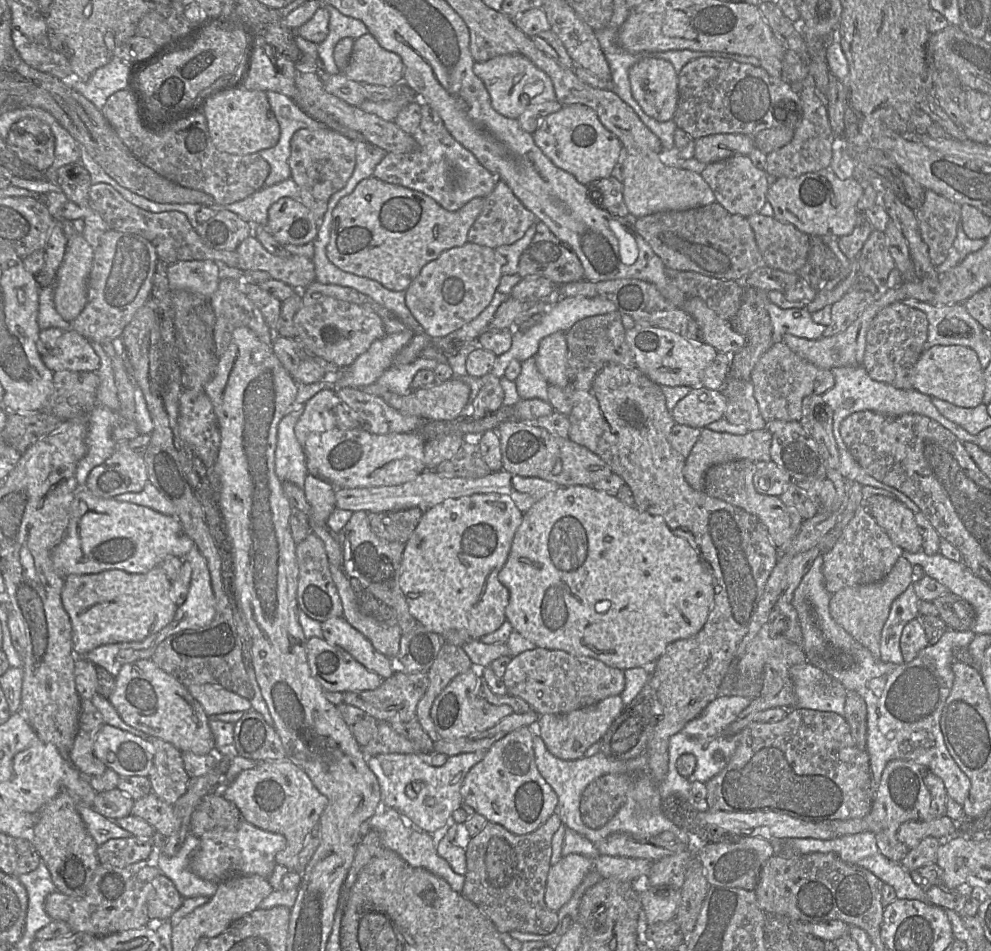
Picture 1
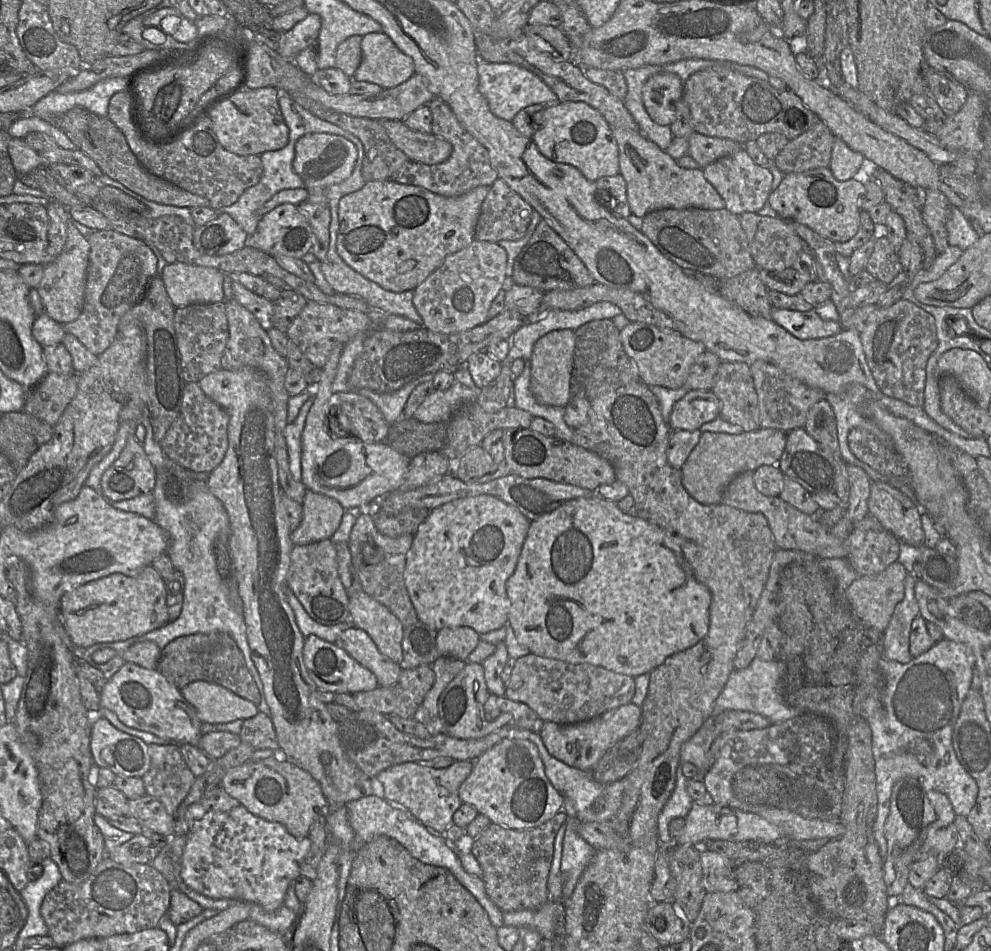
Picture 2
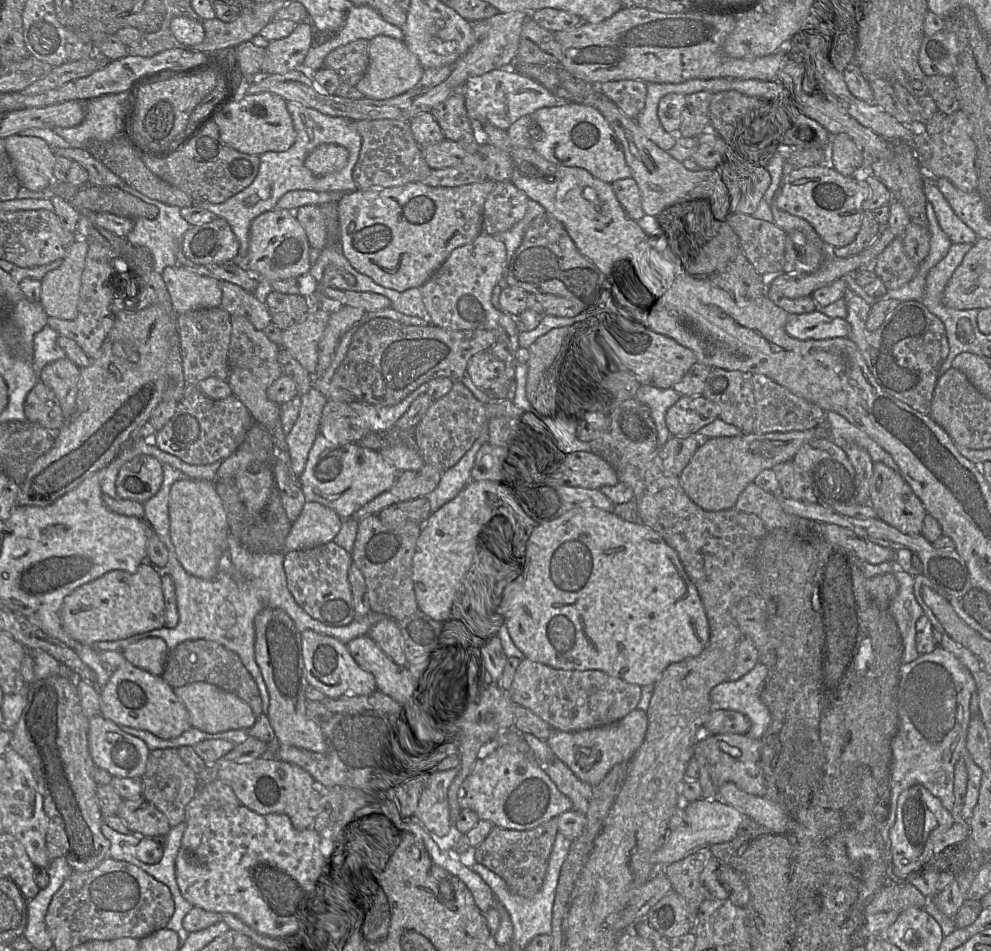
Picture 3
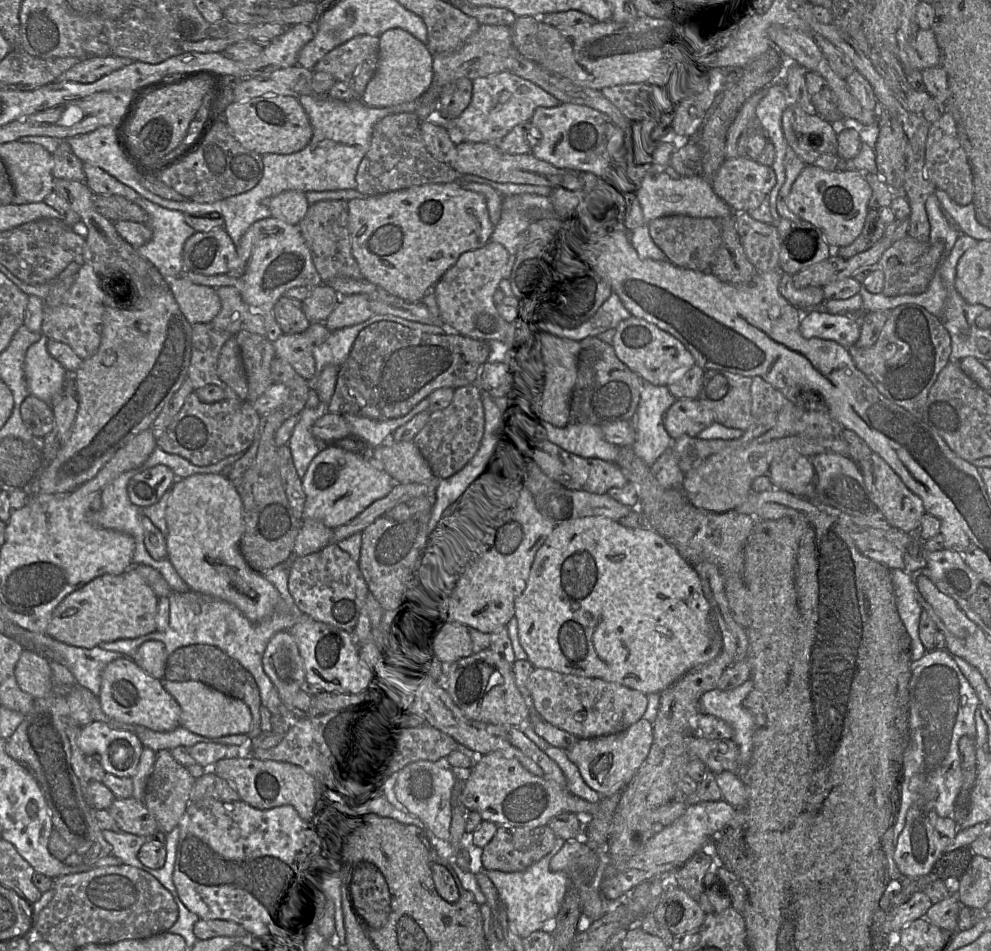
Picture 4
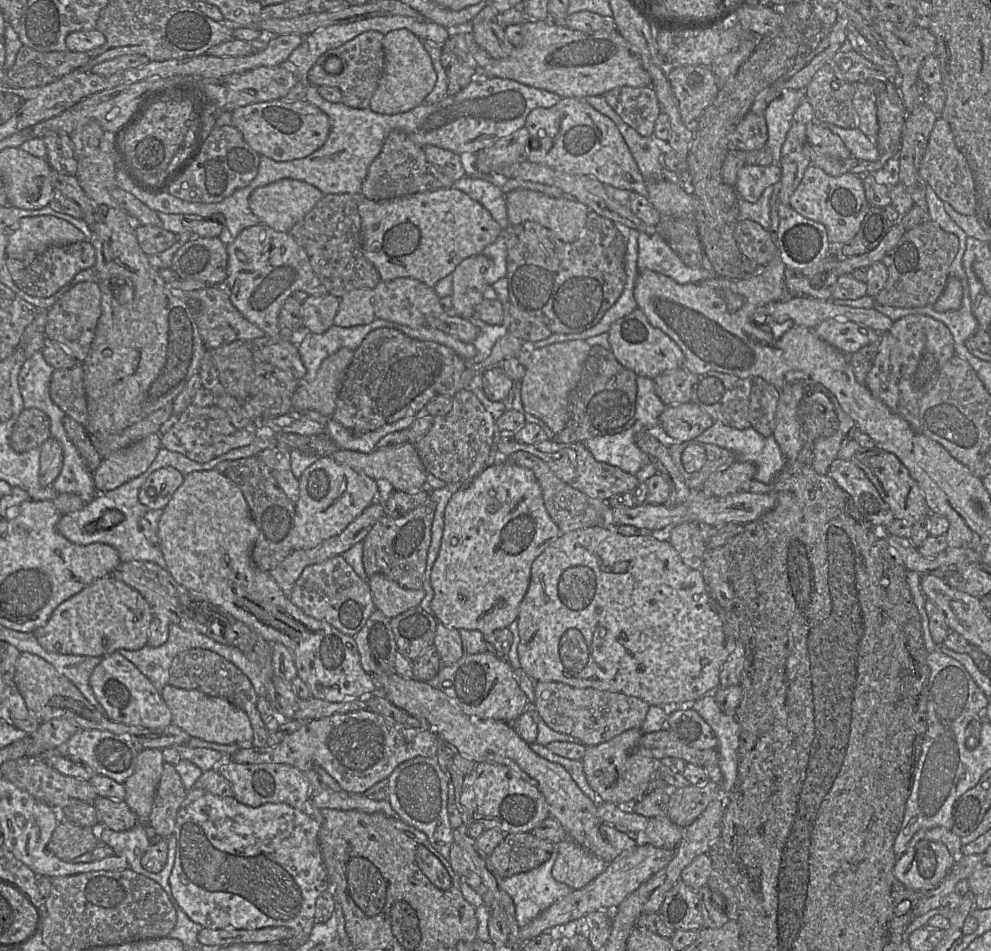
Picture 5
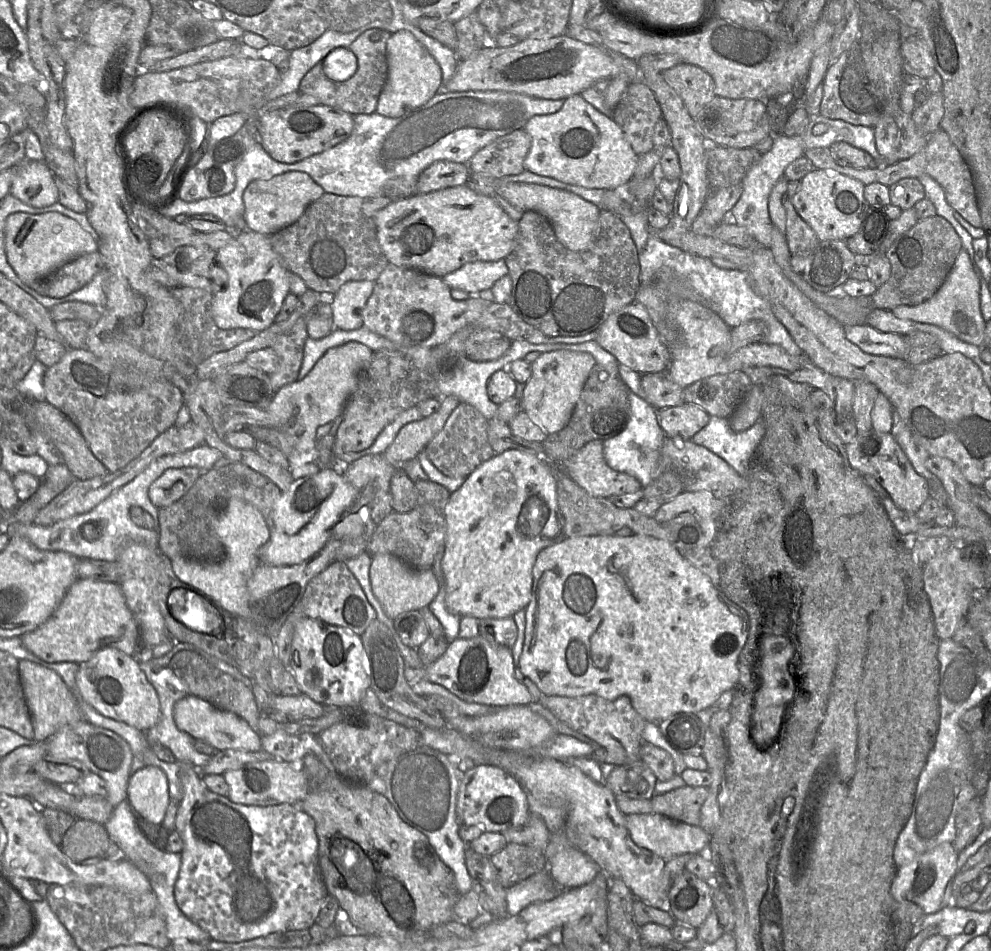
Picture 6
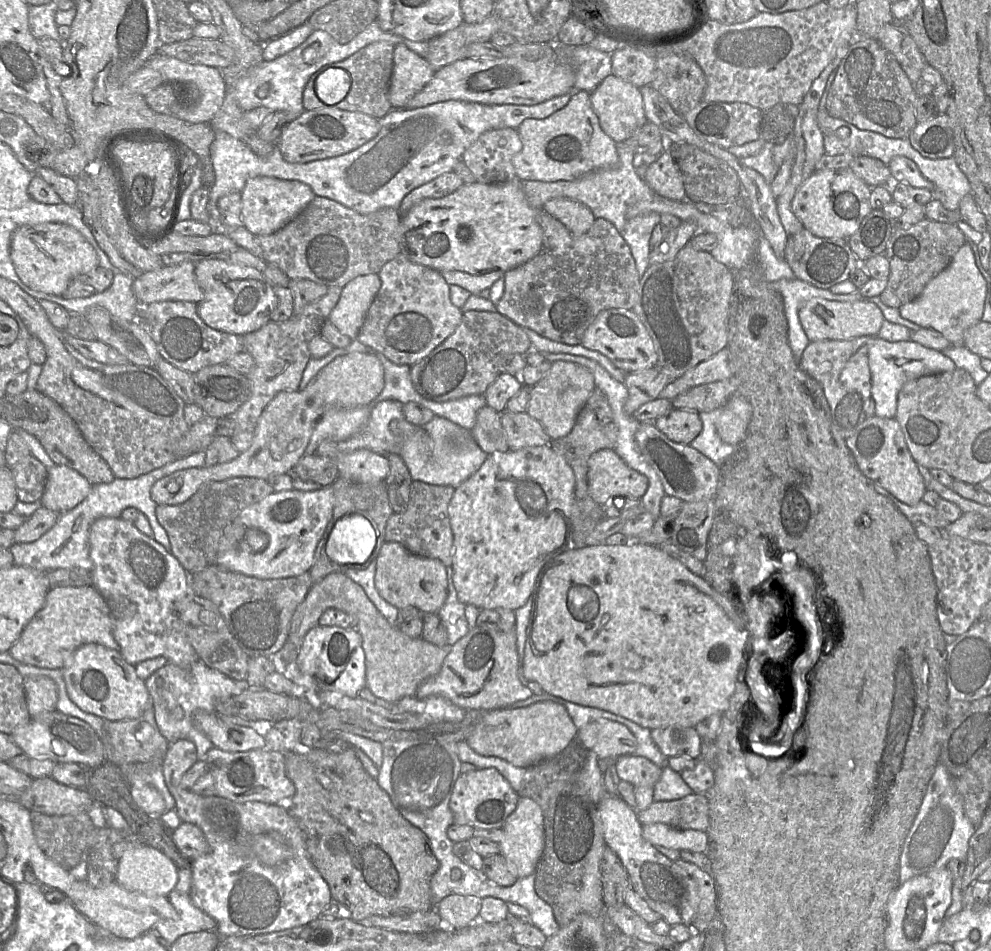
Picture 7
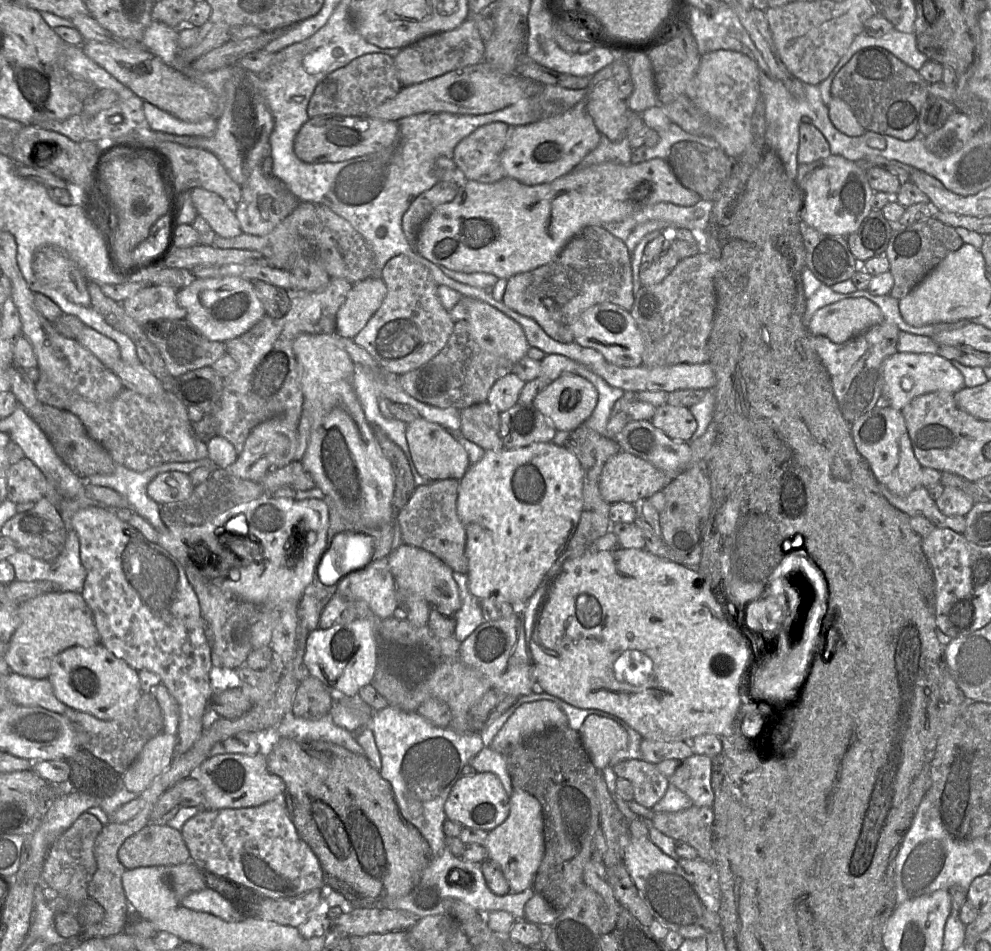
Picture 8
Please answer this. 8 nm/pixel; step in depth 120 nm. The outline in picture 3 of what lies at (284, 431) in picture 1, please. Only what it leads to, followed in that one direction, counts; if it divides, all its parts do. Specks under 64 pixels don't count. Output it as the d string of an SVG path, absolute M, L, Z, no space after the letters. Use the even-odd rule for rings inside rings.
M312 387L302 395L298 418L285 439L289 448L291 469L300 478L309 451L319 433L322 411L328 399L317 388Z

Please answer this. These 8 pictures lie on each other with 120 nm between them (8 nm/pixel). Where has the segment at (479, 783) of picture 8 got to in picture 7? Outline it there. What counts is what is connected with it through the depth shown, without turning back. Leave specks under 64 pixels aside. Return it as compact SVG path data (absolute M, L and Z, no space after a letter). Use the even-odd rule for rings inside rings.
M476 768L459 775L449 806L453 813L454 824L469 825L475 829L497 829L504 825L507 817L515 810L518 798L518 793L497 769Z

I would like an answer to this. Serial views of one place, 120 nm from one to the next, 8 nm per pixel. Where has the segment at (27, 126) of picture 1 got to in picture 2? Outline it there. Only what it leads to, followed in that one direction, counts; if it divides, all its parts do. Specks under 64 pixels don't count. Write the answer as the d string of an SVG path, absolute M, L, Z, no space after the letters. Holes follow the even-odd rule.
M30 132L23 140L39 155L42 166L53 164L69 164L81 166L89 170L95 178L103 174L93 159L79 149L66 150L57 145L55 140L42 132Z

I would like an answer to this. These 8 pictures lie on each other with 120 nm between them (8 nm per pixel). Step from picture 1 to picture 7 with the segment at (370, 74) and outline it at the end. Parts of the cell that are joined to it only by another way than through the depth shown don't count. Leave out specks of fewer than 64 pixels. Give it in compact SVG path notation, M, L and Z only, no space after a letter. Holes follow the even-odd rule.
M404 44L393 50L393 70L389 84L392 109L404 109L407 102L432 79L435 70L427 60Z

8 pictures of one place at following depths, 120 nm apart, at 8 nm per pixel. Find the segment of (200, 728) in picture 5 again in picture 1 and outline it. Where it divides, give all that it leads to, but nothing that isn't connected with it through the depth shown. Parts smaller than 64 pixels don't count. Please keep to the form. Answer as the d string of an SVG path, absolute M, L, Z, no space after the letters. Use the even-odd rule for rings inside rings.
M193 684L187 688L209 717L229 712L247 712L252 709L250 700L221 686Z

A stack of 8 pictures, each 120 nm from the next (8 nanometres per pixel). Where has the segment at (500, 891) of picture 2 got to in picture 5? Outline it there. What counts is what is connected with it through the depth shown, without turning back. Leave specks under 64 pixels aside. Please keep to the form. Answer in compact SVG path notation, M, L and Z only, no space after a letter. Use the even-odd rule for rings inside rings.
M530 832L505 834L503 841L488 856L490 864L501 878L528 872L546 862L552 855L554 844L539 839Z

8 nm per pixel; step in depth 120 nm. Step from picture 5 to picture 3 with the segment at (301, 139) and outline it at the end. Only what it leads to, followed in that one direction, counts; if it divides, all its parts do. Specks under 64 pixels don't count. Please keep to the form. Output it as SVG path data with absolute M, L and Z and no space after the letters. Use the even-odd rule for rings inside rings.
M272 92L241 93L229 101L215 115L222 141L229 147L249 155L261 155L268 151L283 152L295 142L296 132L286 107L286 100Z

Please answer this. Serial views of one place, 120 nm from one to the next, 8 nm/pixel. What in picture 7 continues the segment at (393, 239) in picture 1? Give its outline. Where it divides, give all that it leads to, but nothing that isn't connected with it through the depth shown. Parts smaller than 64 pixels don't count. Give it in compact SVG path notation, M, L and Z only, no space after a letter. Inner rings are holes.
M520 180L499 184L463 184L445 197L420 201L401 218L398 227L400 254L414 263L439 272L461 271L472 275L492 271L506 272L532 259L540 251L543 233L538 214L539 210L529 205Z

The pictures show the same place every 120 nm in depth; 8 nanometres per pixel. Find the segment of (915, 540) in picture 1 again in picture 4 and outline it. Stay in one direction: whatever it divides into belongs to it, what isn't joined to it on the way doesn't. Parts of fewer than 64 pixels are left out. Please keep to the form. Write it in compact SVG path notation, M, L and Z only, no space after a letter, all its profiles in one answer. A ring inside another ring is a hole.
M873 452L866 462L859 462L858 466L874 503L878 510L884 514L891 527L905 533L916 533L926 514L921 498L904 484L896 472L877 453Z

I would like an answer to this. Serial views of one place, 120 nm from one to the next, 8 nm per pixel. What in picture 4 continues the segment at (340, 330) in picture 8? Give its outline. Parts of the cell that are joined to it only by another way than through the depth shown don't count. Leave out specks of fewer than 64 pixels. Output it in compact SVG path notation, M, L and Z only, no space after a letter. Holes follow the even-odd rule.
M345 295L340 296L338 304L324 321L324 324L330 331L335 331L362 323L373 315L368 295Z

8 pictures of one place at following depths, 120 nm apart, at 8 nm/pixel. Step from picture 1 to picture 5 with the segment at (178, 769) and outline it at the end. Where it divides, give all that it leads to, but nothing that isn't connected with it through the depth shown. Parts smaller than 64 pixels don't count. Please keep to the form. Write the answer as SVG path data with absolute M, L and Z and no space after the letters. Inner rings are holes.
M165 762L152 811L145 823L163 838L170 837L174 834L177 813L187 793L175 765Z

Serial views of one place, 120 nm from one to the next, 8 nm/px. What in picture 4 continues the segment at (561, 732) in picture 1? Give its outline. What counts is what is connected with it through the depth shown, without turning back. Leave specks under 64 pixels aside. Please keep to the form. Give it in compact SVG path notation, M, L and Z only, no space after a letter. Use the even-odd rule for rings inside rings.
M641 718L625 730L601 737L579 739L570 749L565 750L585 784L601 797L609 797L629 784L635 773L647 758L653 742L652 724Z

